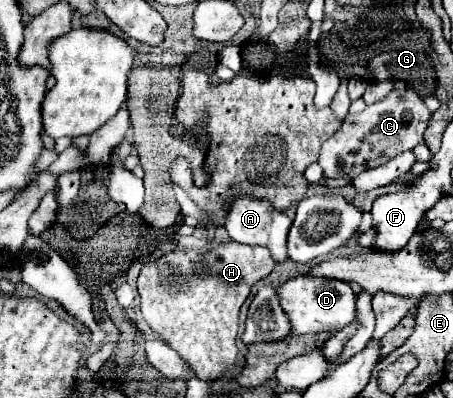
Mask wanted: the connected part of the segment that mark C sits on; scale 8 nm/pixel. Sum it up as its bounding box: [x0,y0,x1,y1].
[319,88,433,180]

